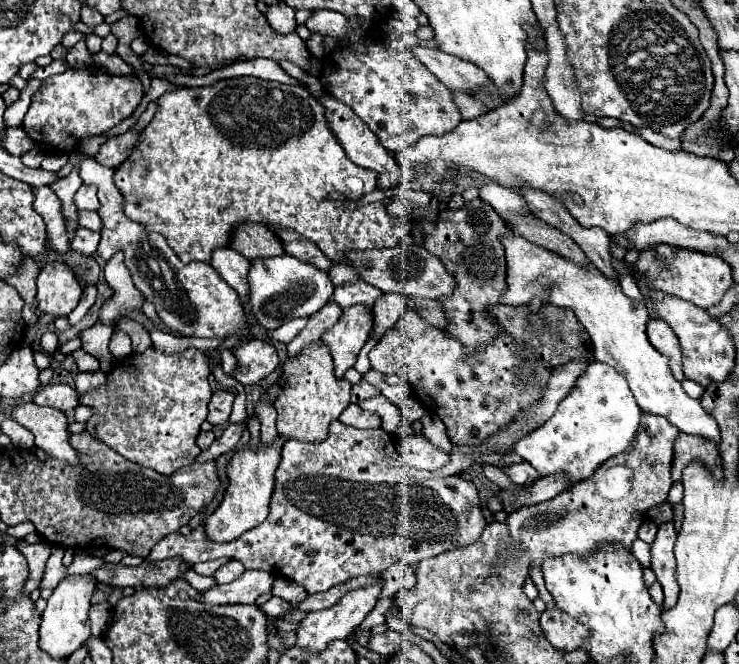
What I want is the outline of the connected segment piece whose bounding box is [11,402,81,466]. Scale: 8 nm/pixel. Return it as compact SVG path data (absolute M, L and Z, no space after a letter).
M29 402L29 404L17 406L11 418L33 432L35 446L39 446L47 456L65 460L73 466L81 464L79 452L71 446L69 422L63 412Z

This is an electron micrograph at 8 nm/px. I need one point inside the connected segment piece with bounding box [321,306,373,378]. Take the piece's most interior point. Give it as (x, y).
(344, 340)

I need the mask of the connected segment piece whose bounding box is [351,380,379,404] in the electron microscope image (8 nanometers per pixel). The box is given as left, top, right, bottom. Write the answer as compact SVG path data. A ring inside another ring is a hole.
M361 380L359 384L355 384L353 386L353 392L351 392L351 402L361 402L361 400L365 400L365 398L371 398L371 396L375 396L375 394L379 394L379 390L375 390L373 386L369 386L365 380Z

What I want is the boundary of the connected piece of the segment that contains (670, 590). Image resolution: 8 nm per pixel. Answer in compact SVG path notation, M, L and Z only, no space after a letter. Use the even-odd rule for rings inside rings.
M673 522L667 524L659 524L659 532L655 542L651 544L651 568L659 580L659 584L663 586L663 594L665 594L665 602L677 602L679 596L679 584L675 578L675 554L673 554L673 546L675 546L675 528Z

